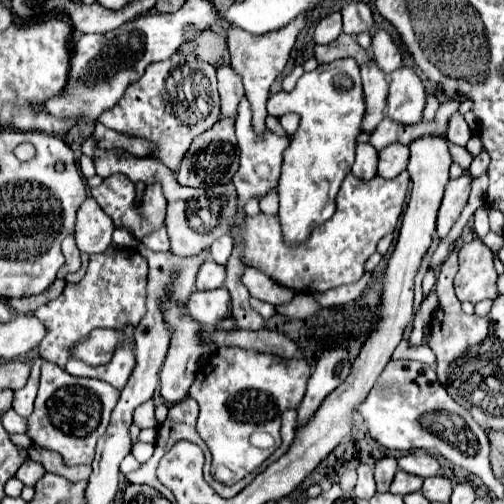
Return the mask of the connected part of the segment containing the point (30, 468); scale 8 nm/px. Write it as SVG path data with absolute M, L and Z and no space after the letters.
M26 459L26 461L22 463L22 467L18 469L16 477L18 477L24 485L34 487L34 483L36 483L44 473L46 473L46 471L44 471L44 467L42 467L40 463L36 463L36 461L32 461L32 459Z

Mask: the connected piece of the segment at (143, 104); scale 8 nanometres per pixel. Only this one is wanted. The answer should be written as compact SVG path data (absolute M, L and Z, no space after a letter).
M182 51L168 57L168 61L152 63L138 83L130 85L124 97L106 113L100 123L116 133L142 137L156 145L148 157L156 157L168 169L176 171L194 137L208 131L220 113L220 99L216 89L216 67Z

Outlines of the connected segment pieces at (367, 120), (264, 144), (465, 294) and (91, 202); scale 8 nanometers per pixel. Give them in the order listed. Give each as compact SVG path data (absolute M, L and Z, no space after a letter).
M370 59L368 65L362 65L362 85L364 85L364 107L366 115L362 121L362 133L372 133L378 123L384 119L386 95L388 95L388 75L376 67Z
M246 97L242 99L240 107L238 107L238 117L236 117L236 137L238 137L238 147L240 147L240 167L232 179L238 197L242 203L246 203L252 197L264 197L266 193L270 193L272 189L276 189L278 185L278 177L280 177L280 165L282 165L282 153L288 147L288 139L284 137L276 137L274 133L270 133L268 129L264 131L262 137L258 137L252 129L252 115L250 115L250 105L246 101Z
M474 239L472 243L464 243L460 247L458 259L460 271L454 279L458 299L470 303L478 303L482 299L496 299L498 273L492 265L492 251L480 239Z
M88 197L80 209L76 219L76 245L84 253L102 253L112 243L114 223L112 219L100 209L94 197Z

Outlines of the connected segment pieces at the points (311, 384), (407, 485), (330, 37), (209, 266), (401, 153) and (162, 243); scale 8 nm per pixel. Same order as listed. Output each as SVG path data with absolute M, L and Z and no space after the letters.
M344 345L328 347L314 365L312 377L308 381L308 391L298 407L298 425L304 425L320 407L320 403L330 395L350 373L350 355Z
M398 471L392 485L390 485L390 493L394 495L408 495L408 493L416 493L422 489L422 477L418 475L408 475L406 471Z
M334 11L320 19L314 31L314 41L318 45L326 45L326 43L332 43L340 33L342 33L342 17L340 17L340 11Z
M208 259L196 277L196 289L206 291L206 289L218 289L224 285L224 277L226 277L226 269L222 265L216 265L212 259Z
M388 145L386 149L380 151L380 161L378 161L378 175L384 179L394 179L398 177L406 165L408 165L408 147L404 145Z
M166 227L150 233L148 237L142 239L142 243L152 251L168 251L170 249L170 241L168 241L168 235L166 235Z

